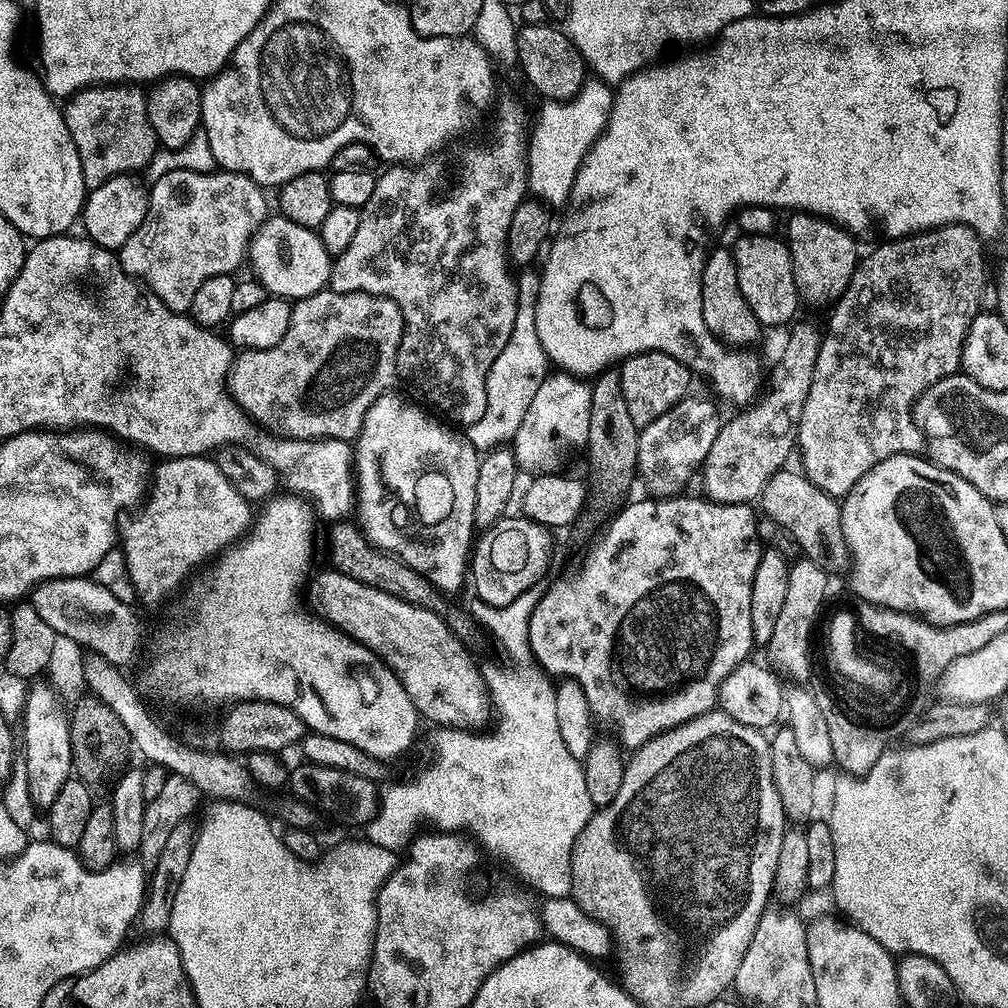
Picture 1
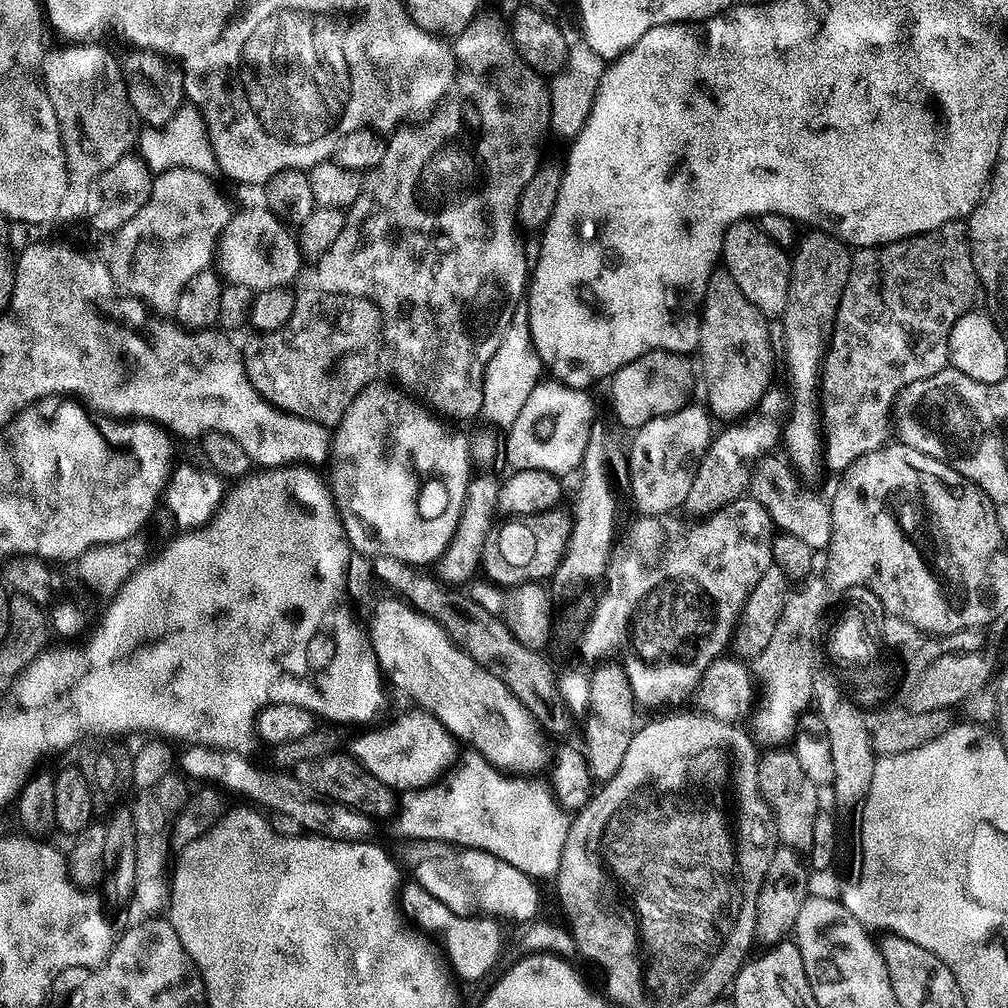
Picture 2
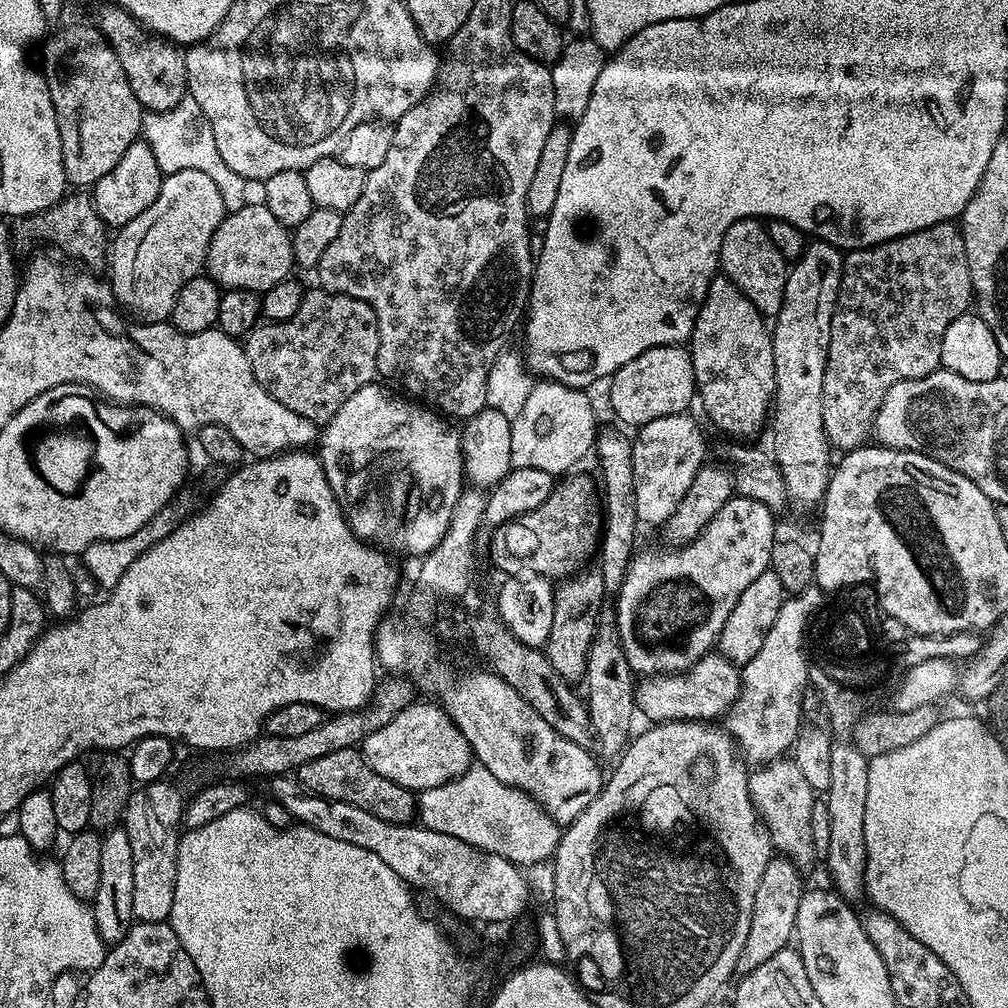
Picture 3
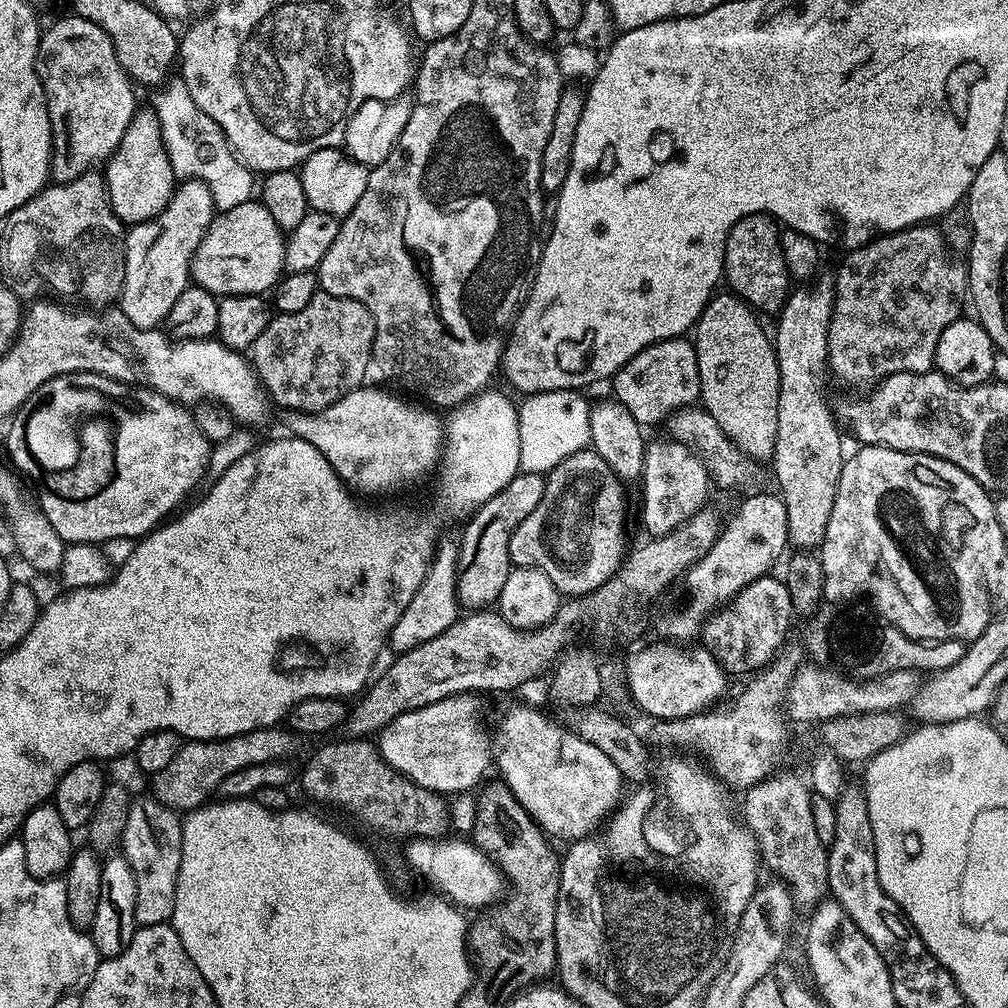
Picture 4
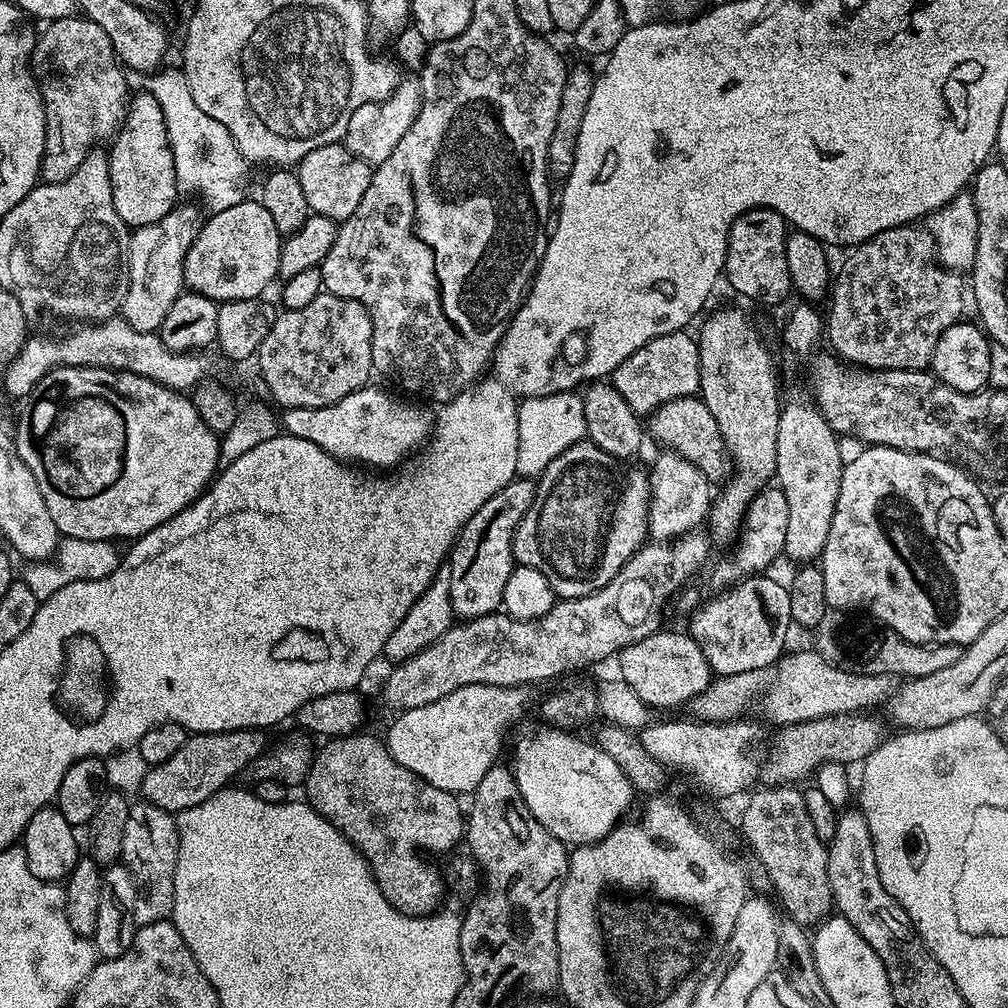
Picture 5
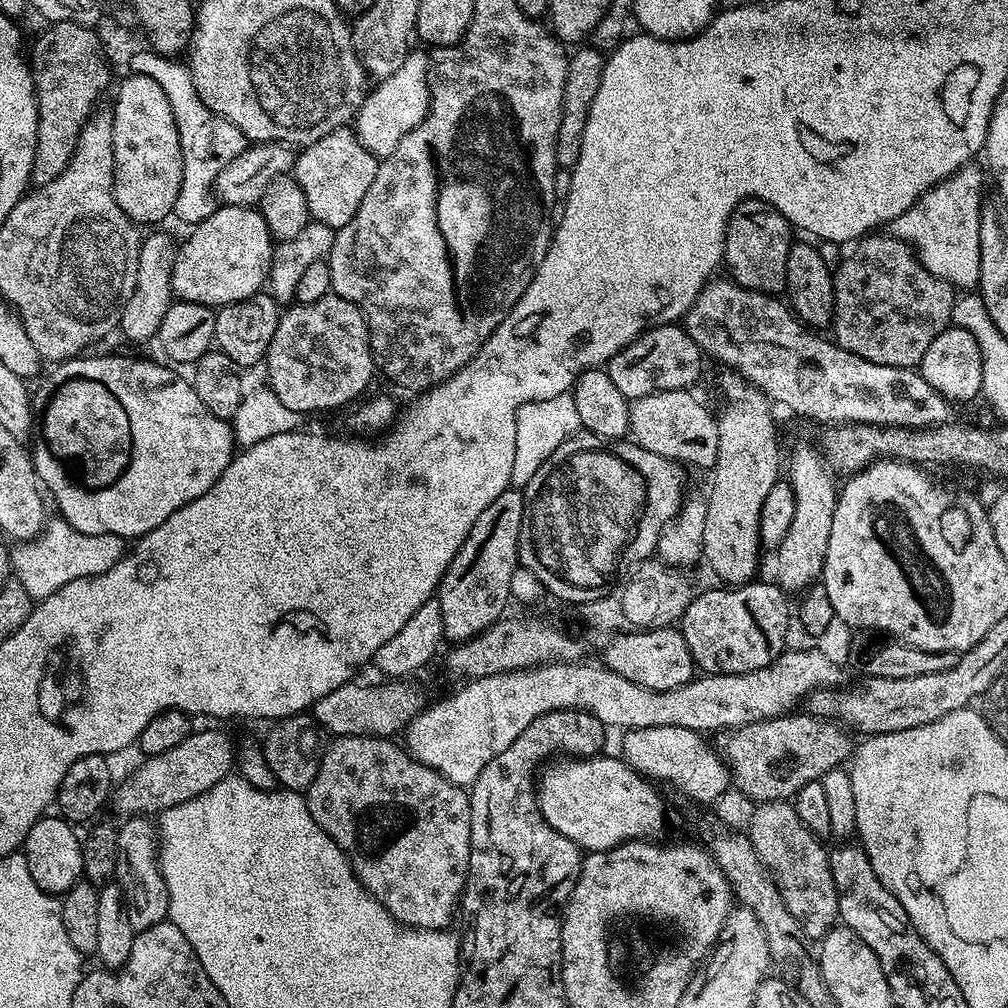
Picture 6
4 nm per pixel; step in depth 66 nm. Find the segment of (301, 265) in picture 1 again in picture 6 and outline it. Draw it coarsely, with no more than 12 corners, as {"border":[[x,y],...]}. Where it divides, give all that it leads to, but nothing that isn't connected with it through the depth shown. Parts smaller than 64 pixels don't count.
{"border":[[228,205],[176,249],[176,300],[221,309],[265,287],[274,241]]}

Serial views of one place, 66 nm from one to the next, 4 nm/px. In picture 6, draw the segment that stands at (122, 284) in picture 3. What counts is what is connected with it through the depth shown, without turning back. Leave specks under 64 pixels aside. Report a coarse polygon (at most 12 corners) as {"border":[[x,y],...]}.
{"border":[[164,230],[140,241],[138,282],[119,335],[144,344],[174,303],[177,241]]}

